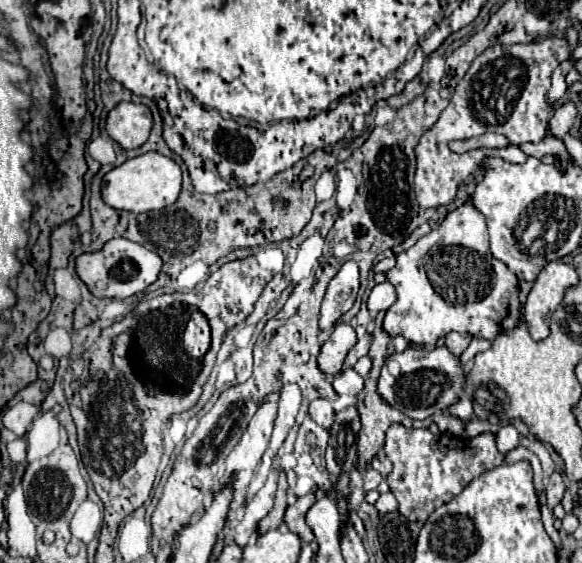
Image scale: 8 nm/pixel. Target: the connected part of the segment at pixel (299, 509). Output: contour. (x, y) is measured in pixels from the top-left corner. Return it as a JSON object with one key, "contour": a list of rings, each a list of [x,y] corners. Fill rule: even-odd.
{"contour":[[[309,492],[301,498],[297,498],[297,502],[293,506],[287,508],[285,512],[285,524],[289,526],[291,532],[295,532],[303,542],[313,542],[315,540],[315,534],[313,530],[309,528],[309,524],[305,522],[305,514],[307,510],[315,504],[315,492]]]}

